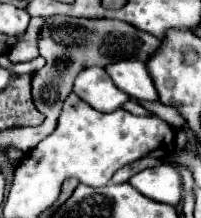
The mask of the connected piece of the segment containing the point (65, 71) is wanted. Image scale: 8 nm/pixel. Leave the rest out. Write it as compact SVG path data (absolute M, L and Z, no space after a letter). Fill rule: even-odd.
M68 16L48 18L38 40L40 56L46 58L48 70L58 76L58 108L62 108L62 102L72 92L74 78L80 70L90 66L106 66L118 60L148 60L160 44L162 42L152 34L146 34L122 20L88 20Z

